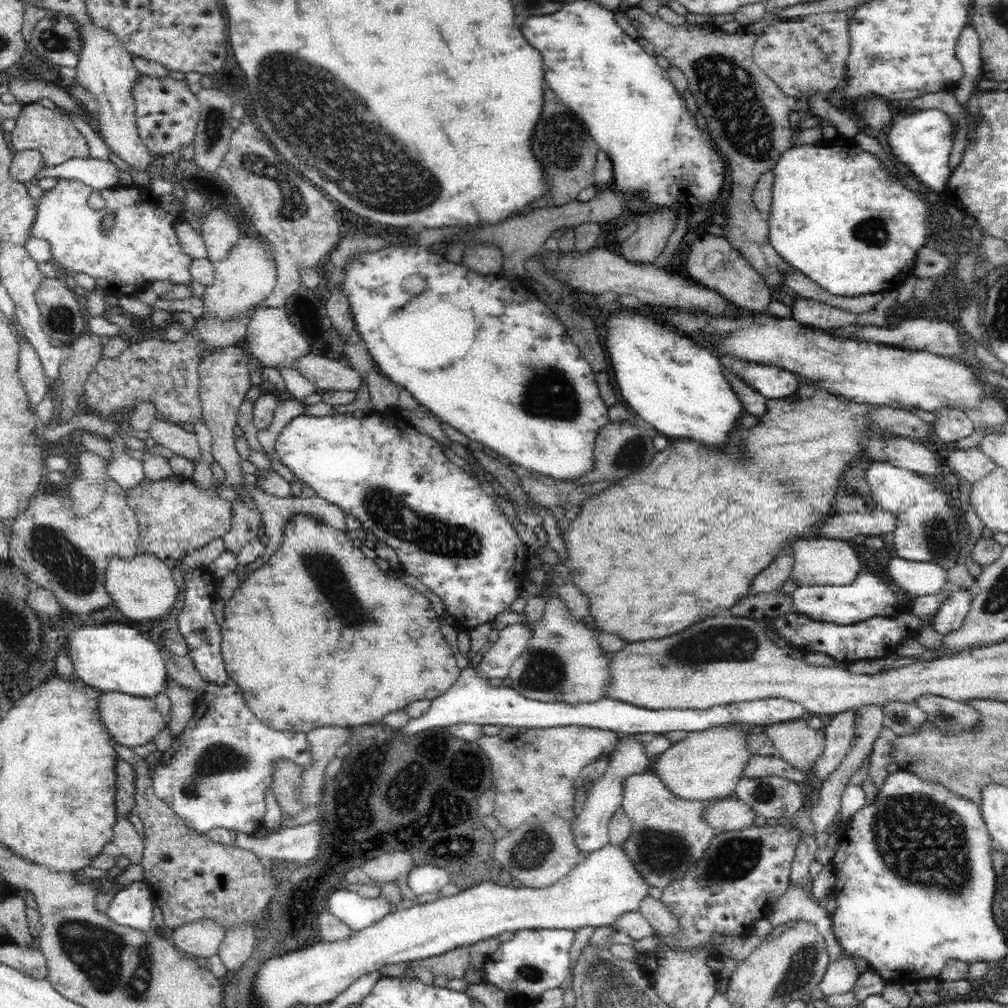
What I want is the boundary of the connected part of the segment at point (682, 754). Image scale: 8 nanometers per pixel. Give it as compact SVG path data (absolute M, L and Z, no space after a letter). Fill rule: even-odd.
M742 722L714 726L702 732L687 733L684 740L674 743L657 758L655 775L670 793L681 800L713 801L724 799L742 780L742 769L752 756L747 750L748 733Z

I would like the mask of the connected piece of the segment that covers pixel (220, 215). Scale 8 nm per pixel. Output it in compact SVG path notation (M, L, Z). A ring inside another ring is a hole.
M222 207L209 211L208 218L202 224L201 235L208 251L208 260L213 264L220 258L226 258L228 250L235 245L241 228L236 220Z

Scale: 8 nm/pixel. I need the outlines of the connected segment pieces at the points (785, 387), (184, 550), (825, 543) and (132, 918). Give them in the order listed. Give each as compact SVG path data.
M718 354L718 360L726 370L746 379L752 389L767 399L791 398L798 390L800 378L787 370L740 361L739 358L729 358L727 354L722 354L722 356Z
M180 476L161 481L144 478L138 486L127 491L127 499L139 527L137 553L154 554L171 569L176 569L190 552L204 548L214 539L223 538L233 520L230 502L224 502L214 488L198 488L188 478L180 482Z
M804 536L791 544L794 567L789 578L800 585L848 585L860 574L861 565L847 541Z
M144 880L133 882L120 889L105 912L117 925L128 926L142 932L150 932L153 898Z

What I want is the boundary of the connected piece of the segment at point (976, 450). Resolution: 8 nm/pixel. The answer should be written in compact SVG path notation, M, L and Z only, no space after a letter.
M978 446L968 450L950 450L945 463L954 470L958 478L968 480L970 484L984 478L984 475L996 466L996 463Z

